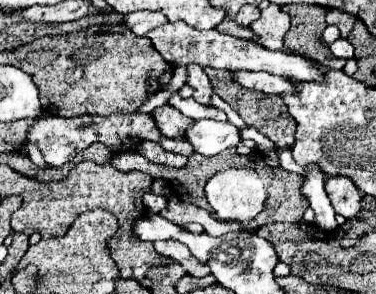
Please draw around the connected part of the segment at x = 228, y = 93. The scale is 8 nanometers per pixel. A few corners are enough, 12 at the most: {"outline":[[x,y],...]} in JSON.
{"outline":[[203,69],[213,91],[277,147],[297,123],[283,97],[241,87],[231,71]]}

